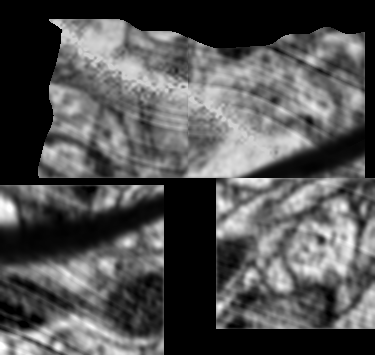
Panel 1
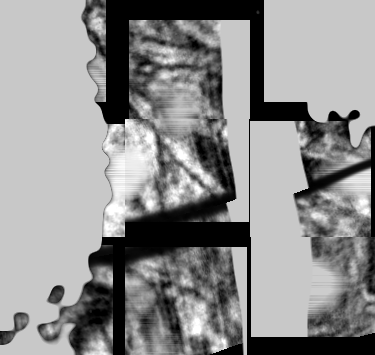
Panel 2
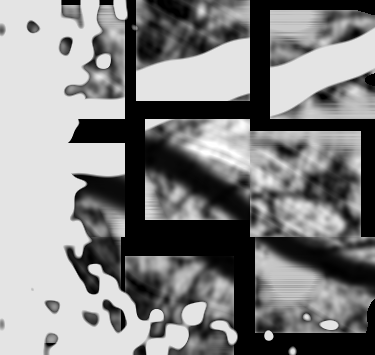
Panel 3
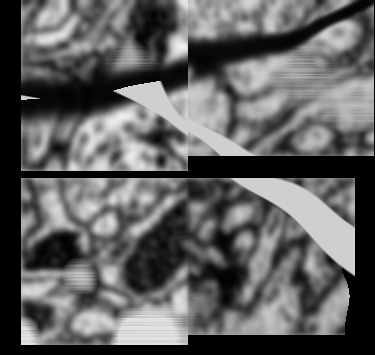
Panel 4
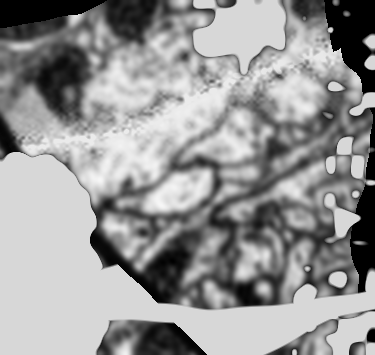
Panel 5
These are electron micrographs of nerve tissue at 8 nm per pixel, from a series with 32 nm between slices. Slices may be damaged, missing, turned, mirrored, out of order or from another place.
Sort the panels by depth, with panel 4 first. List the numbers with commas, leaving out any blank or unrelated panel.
4, 5, 2, 1, 3

